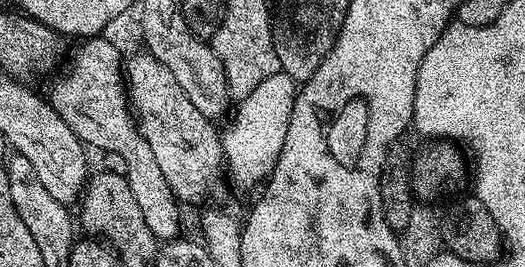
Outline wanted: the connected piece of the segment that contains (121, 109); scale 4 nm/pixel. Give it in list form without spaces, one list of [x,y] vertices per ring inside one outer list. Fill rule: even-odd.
[[[88,37],[81,42],[84,44],[73,53],[72,60],[70,60],[71,55],[67,60],[67,63],[69,62],[68,75],[62,76],[53,85],[52,92],[47,92],[46,99],[83,144],[89,148],[97,147],[97,152],[100,153],[113,151],[119,156],[126,157],[126,178],[130,185],[130,193],[134,193],[134,197],[138,197],[138,205],[142,205],[142,217],[146,217],[146,225],[150,225],[150,229],[158,241],[171,241],[181,234],[180,210],[182,207],[176,194],[170,189],[170,181],[166,181],[166,176],[163,175],[158,160],[154,158],[154,152],[150,150],[150,145],[146,145],[146,141],[136,125],[134,112],[126,94],[126,67],[122,59],[120,63],[120,51],[110,40],[104,38]]]

